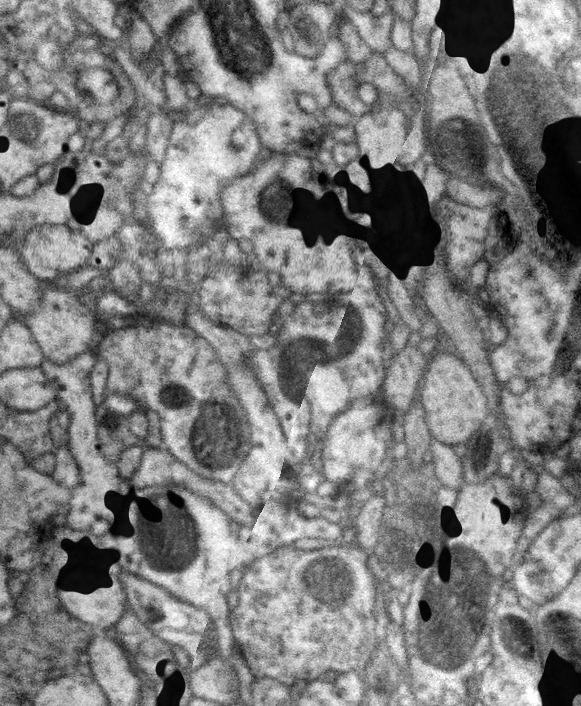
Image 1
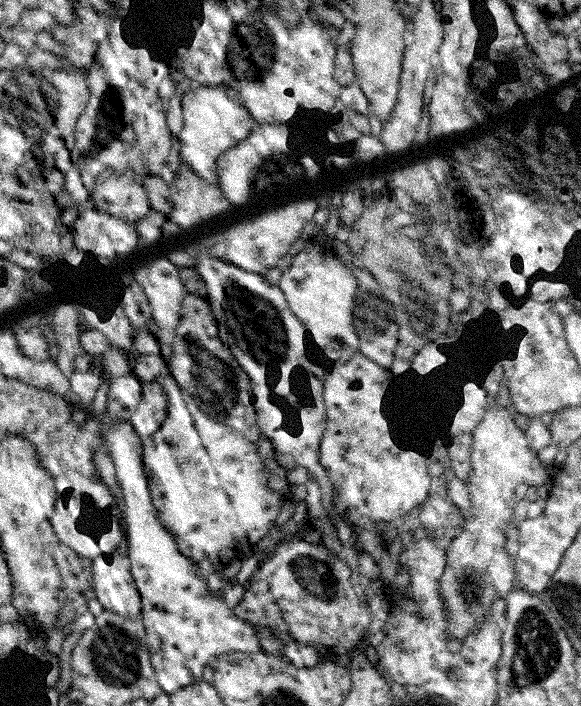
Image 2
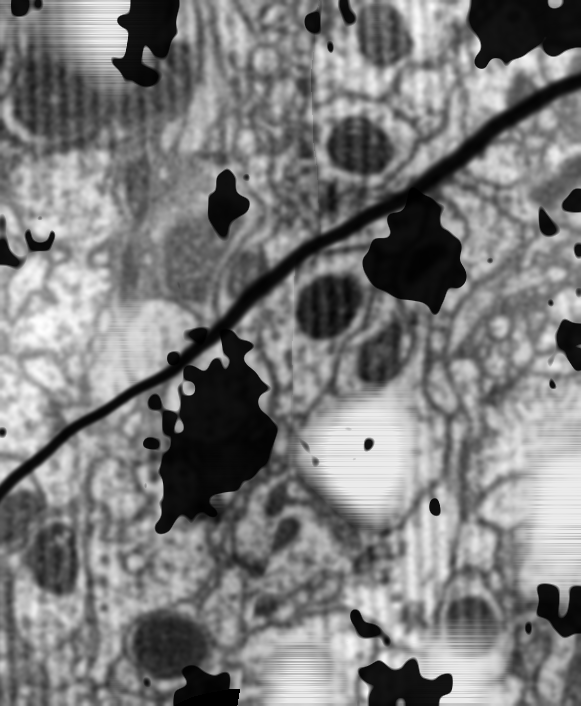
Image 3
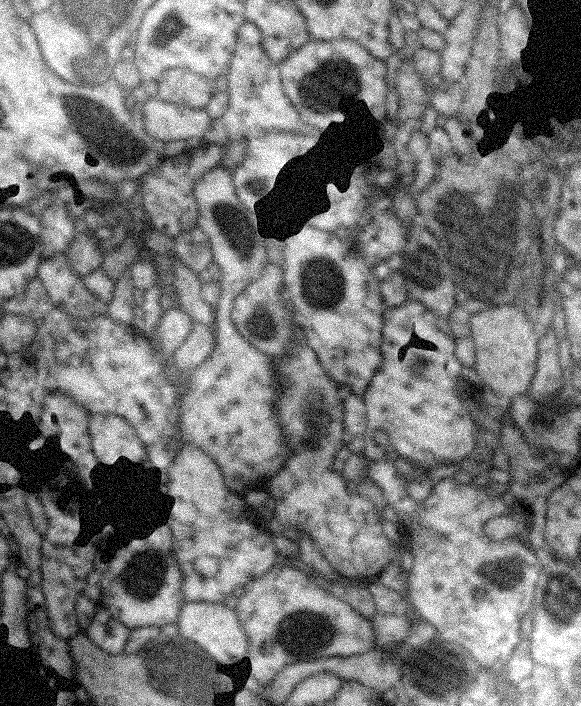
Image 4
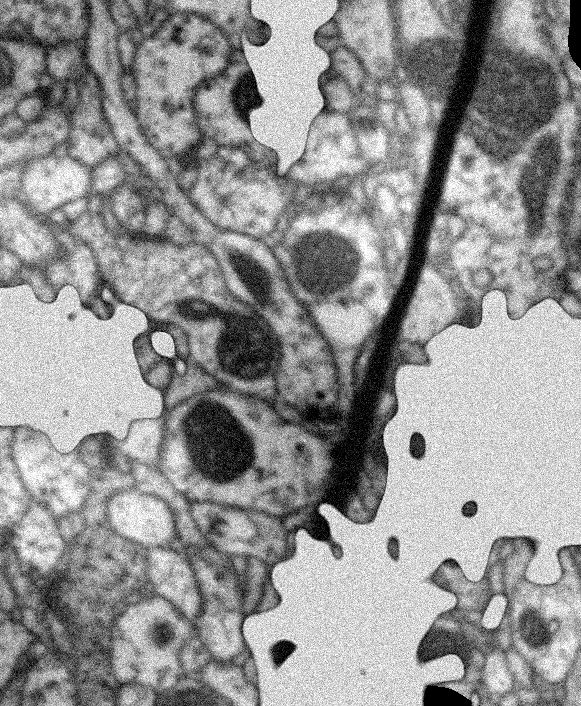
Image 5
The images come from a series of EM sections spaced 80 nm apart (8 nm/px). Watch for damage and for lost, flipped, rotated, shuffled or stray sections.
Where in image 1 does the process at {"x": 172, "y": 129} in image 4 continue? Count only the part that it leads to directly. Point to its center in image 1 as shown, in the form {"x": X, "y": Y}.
{"x": 51, "y": 252}

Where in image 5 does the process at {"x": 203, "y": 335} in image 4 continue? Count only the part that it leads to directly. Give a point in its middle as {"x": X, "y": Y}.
{"x": 189, "y": 380}

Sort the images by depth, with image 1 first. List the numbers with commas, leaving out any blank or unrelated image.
1, 5, 2, 3, 4

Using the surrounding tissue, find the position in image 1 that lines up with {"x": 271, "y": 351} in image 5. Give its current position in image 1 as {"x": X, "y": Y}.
{"x": 239, "y": 449}

